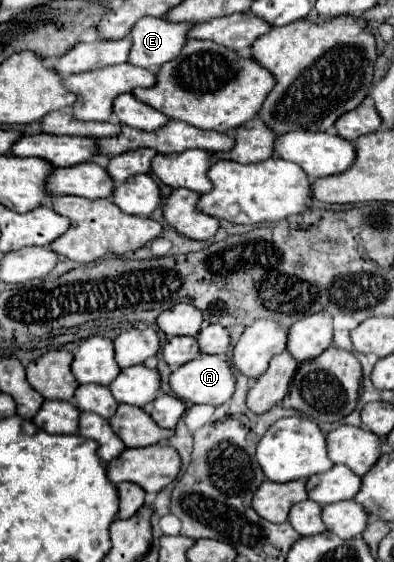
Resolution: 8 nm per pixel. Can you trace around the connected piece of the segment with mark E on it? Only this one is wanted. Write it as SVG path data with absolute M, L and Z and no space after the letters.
M164 18L138 20L130 30L132 48L128 62L138 68L156 70L180 54L188 30L190 26L172 26L170 22L164 22Z

